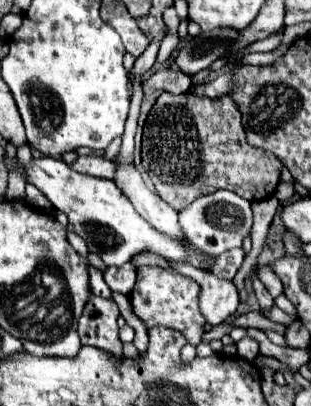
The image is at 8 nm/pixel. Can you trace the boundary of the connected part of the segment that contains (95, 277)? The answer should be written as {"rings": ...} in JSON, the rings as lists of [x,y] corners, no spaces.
{"rings":[[[87,260],[90,275],[91,291],[95,295],[101,295],[104,298],[112,299],[112,291],[107,286],[103,278],[103,272],[90,264]]]}

